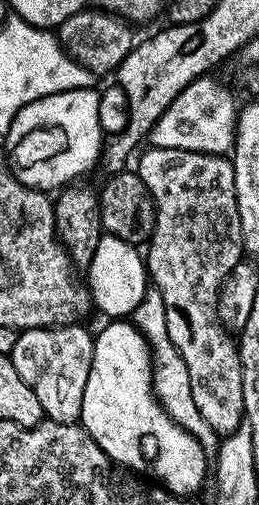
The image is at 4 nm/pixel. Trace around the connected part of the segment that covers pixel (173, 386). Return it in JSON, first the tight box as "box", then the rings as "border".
{"box":[133,289,217,451],"border":[[[148,289],[147,295],[141,300],[141,304],[137,304],[133,315],[133,324],[146,338],[147,344],[151,348],[151,361],[153,363],[151,385],[155,389],[156,400],[163,405],[163,411],[177,425],[192,434],[203,445],[204,450],[214,451],[215,441],[217,441],[216,432],[213,428],[209,428],[209,424],[205,424],[201,412],[197,412],[197,404],[193,404],[193,388],[189,388],[189,368],[185,368],[185,360],[181,360],[173,340],[169,340],[169,332],[165,328],[165,304],[161,300],[158,290]]]}

